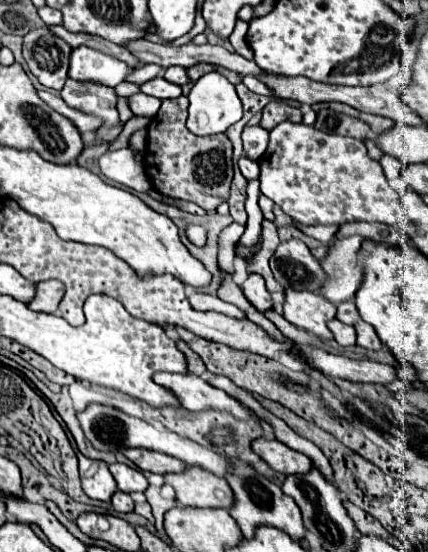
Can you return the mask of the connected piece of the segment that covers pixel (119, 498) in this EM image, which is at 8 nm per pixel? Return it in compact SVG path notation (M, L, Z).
M116 491L110 501L112 501L112 507L114 507L116 511L120 511L120 513L126 513L126 511L132 511L132 509L134 509L132 497L130 497L128 493L124 493L124 491Z

